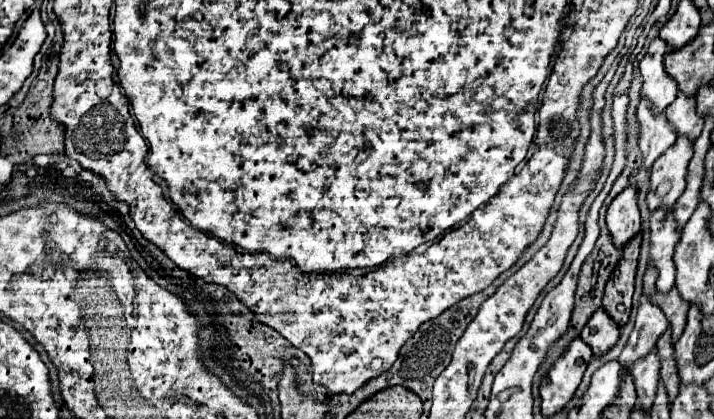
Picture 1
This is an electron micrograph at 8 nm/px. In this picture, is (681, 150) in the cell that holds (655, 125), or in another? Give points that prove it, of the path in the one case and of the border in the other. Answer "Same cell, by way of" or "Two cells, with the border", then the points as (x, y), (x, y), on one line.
Two cells, with the border (650, 169), (655, 160), (675, 144), (678, 135)

